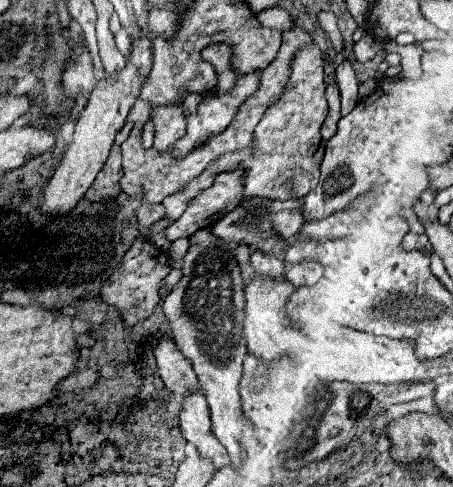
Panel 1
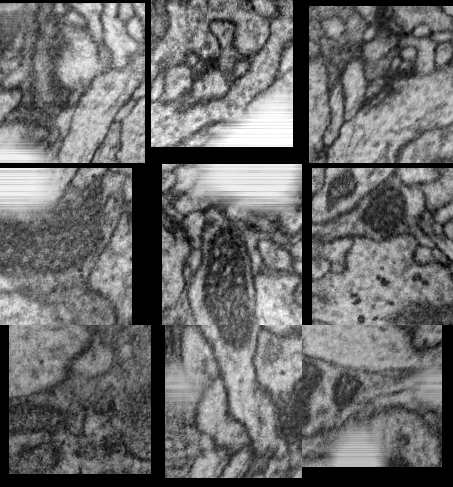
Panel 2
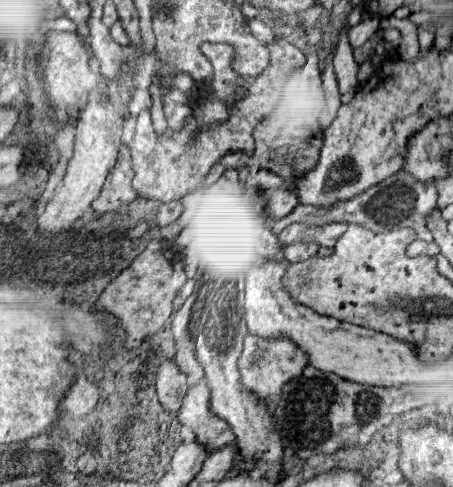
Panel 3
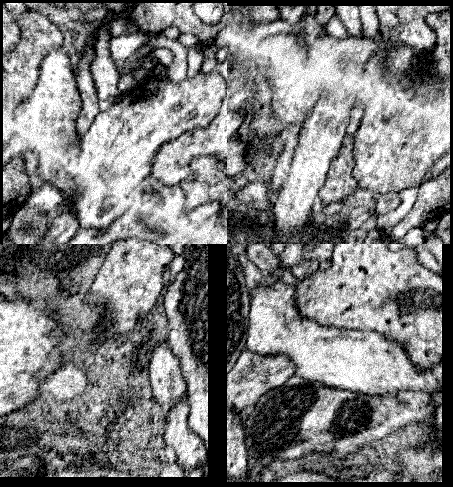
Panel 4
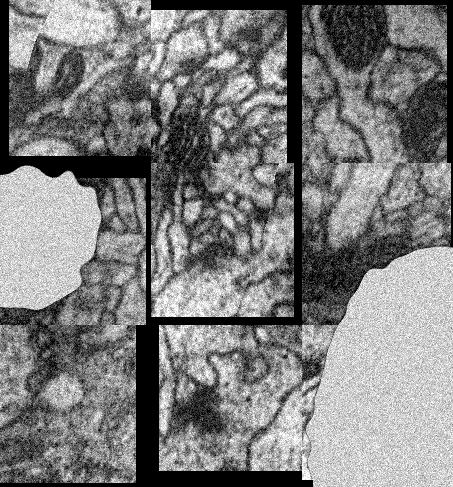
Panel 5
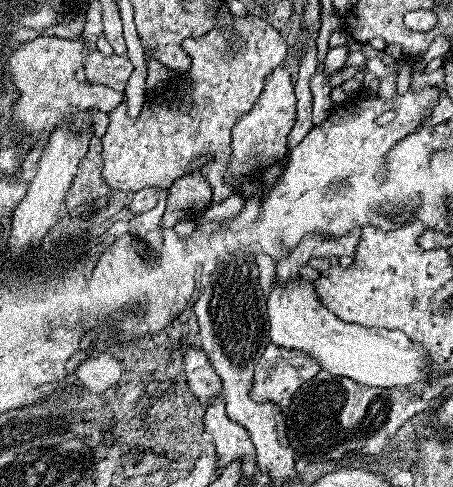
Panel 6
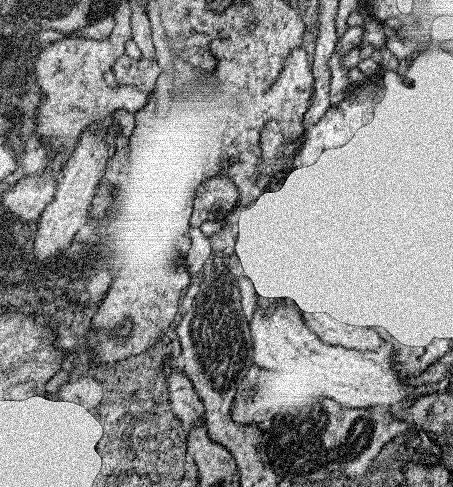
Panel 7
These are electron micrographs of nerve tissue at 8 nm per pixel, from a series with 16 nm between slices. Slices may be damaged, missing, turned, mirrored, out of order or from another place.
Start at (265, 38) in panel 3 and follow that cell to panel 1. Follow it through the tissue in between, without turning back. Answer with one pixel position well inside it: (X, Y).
(278, 19)

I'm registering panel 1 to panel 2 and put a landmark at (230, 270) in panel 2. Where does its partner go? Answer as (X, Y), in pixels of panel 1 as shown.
(215, 284)

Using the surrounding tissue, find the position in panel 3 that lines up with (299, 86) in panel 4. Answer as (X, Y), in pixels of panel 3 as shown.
(67, 87)

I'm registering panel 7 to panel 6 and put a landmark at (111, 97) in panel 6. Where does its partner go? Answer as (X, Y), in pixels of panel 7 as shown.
(139, 98)

